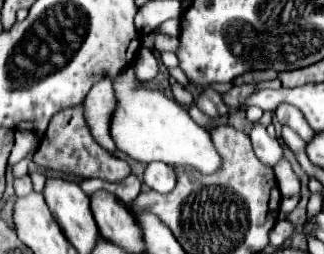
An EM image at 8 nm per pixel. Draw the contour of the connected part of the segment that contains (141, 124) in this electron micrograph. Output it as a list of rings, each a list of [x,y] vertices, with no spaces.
[[[133,67],[125,69],[125,73],[113,81],[113,89],[117,93],[117,109],[113,111],[109,133],[121,153],[143,163],[163,161],[173,167],[191,165],[201,173],[213,173],[221,167],[221,157],[213,147],[209,131],[199,127],[189,113],[177,101],[165,97],[161,89],[141,87]]]

